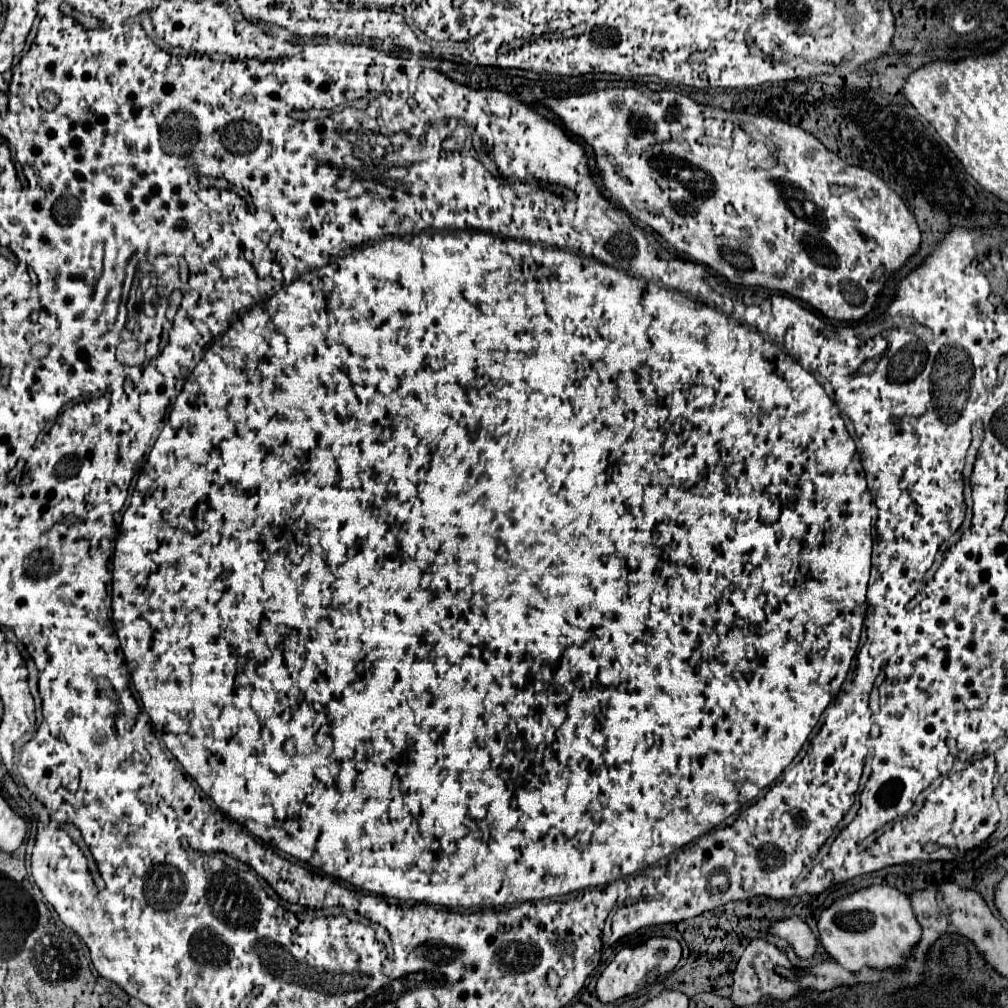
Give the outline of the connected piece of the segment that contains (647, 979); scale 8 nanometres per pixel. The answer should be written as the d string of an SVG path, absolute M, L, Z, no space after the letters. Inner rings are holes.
M655 937L649 943L637 945L637 947L623 947L615 959L605 967L605 971L601 973L599 981L597 981L597 997L603 1003L613 1003L625 995L631 995L635 991L639 991L641 987L645 987L647 983L651 983L653 979L657 979L659 975L671 971L681 959L681 945L677 939L669 939L669 937Z

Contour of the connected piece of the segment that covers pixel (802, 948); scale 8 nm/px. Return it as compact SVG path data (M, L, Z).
M787 917L781 921L773 921L767 927L767 935L775 935L775 937L789 941L797 949L799 957L811 957L817 947L817 939L813 931L799 917Z

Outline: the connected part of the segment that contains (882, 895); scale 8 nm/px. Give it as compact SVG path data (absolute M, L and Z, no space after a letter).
M869 885L851 895L843 895L821 911L817 929L823 949L849 971L859 971L865 965L877 969L899 967L903 955L919 941L919 923L907 895L889 885Z

